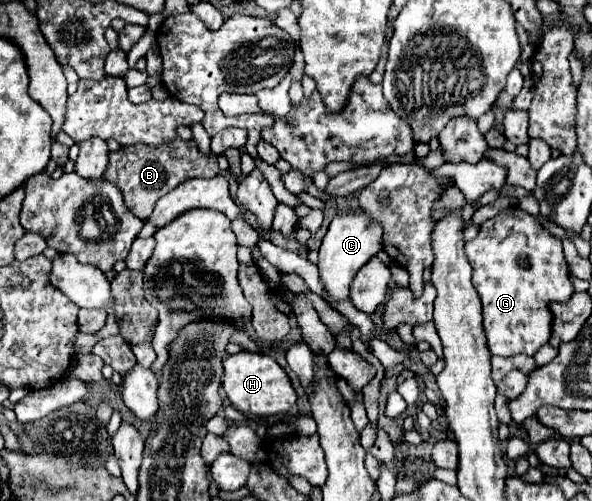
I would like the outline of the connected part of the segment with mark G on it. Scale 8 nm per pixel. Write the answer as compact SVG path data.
M509 207L503 209L493 219L487 219L473 241L465 243L465 253L473 269L472 282L481 297L483 329L487 337L488 348L492 355L509 357L509 355L529 355L533 357L541 345L549 343L553 313L549 309L551 301L567 301L573 293L569 281L567 261L563 257L563 243L559 237L553 237L537 217Z

